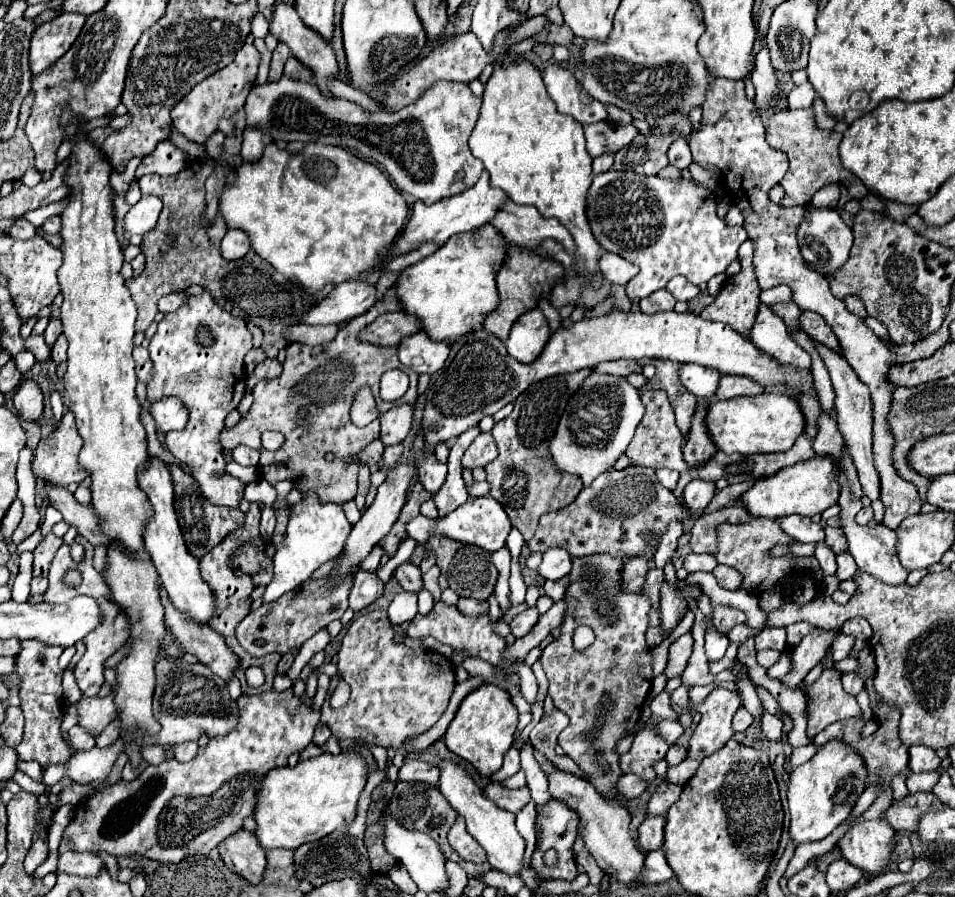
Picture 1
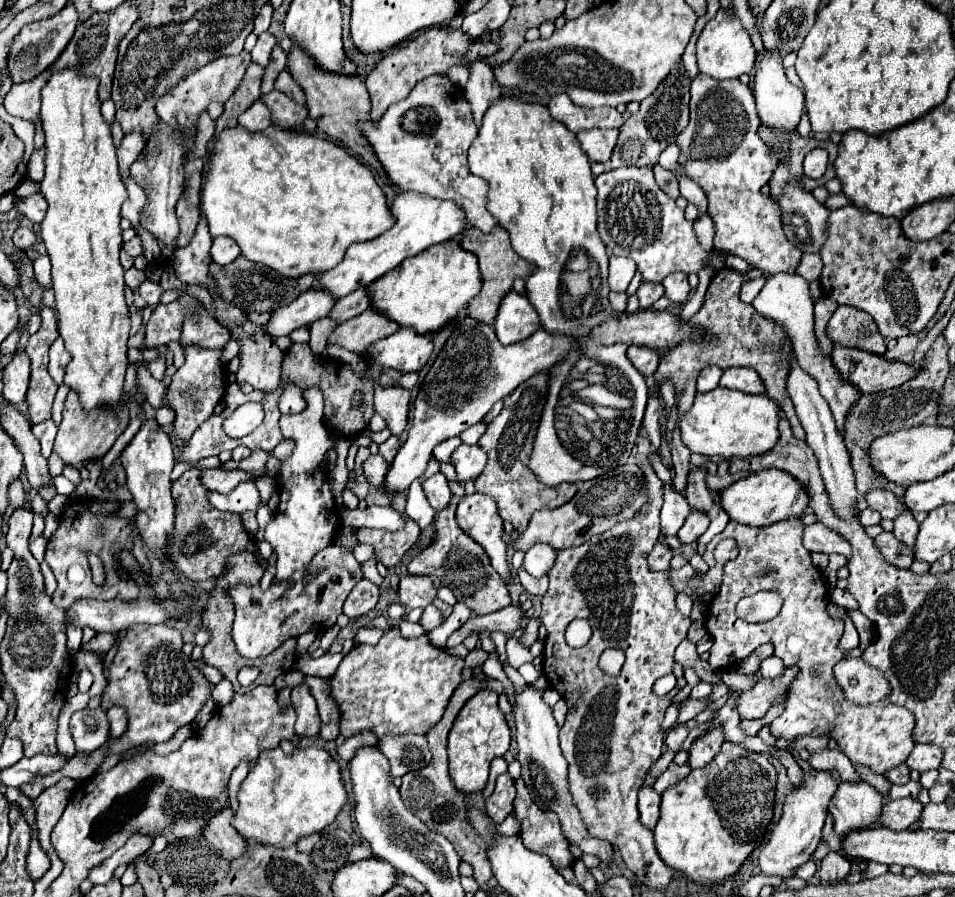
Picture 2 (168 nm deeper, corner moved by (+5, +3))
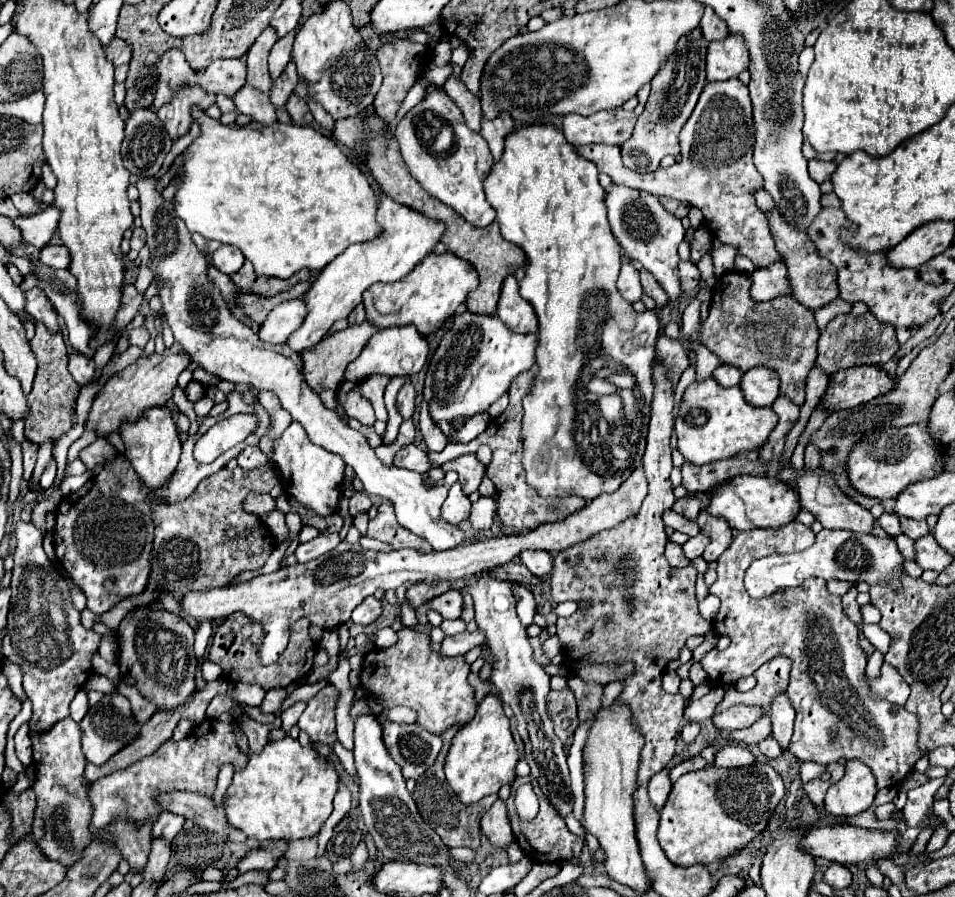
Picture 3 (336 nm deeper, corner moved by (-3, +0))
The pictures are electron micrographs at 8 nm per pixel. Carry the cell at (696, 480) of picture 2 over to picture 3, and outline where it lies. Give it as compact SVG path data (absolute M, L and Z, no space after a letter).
M704 508L700 510L700 516L698 516L696 522L700 526L700 532L710 538L710 544L706 546L706 550L704 550L702 556L704 556L706 562L716 562L718 556L730 546L732 528L726 524L726 520L710 516Z

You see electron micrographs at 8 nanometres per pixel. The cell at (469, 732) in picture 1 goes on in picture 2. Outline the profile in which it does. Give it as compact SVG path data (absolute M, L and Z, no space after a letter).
M480 689L472 699L464 703L460 713L454 719L454 725L448 735L448 759L450 759L450 777L456 789L472 793L482 791L488 781L488 767L494 757L502 757L510 747L510 727L504 713L498 707L498 693L490 689Z

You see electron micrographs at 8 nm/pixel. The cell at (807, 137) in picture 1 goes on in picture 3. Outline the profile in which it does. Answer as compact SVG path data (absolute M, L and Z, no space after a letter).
M810 160L808 162L810 176L820 184L824 180L830 180L832 172L836 170L836 162L820 162L820 160Z

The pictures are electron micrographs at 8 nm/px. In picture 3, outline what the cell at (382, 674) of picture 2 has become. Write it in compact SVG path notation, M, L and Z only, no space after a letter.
M402 628L398 636L398 644L386 650L372 650L364 656L362 686L368 688L370 696L380 696L384 708L402 704L416 710L418 724L432 734L442 734L452 724L468 724L476 714L478 702L474 698L474 688L468 684L470 666L464 658L442 658L438 652L432 652L430 636L418 630Z

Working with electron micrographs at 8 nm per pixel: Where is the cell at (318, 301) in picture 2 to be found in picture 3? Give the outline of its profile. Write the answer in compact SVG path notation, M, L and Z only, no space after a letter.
M302 298L288 300L272 308L258 330L258 338L268 344L282 344L286 338L302 324L306 316L306 306Z

